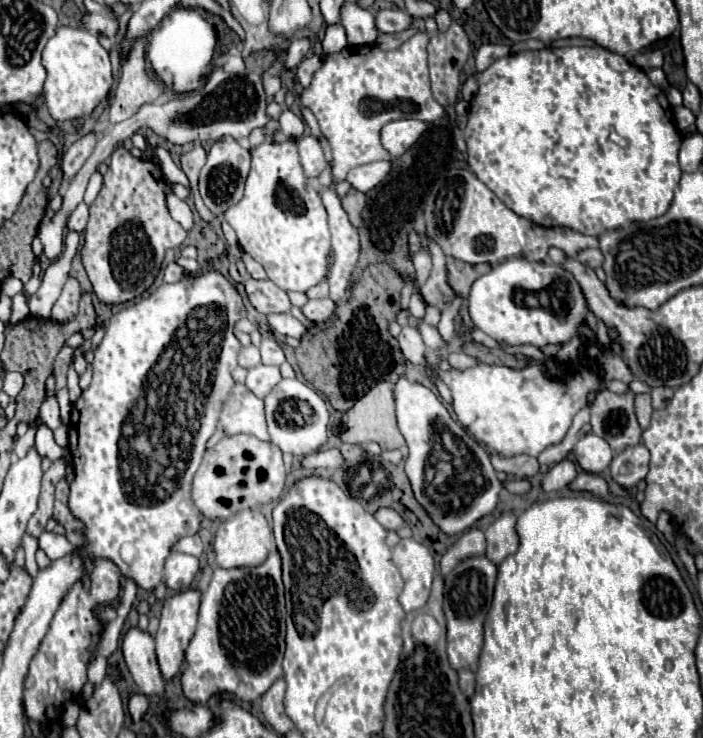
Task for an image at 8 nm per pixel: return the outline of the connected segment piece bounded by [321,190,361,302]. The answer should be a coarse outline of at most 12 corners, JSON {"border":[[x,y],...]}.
{"border":[[335,190],[321,200],[329,214],[335,262],[329,298],[351,288],[361,246]]}

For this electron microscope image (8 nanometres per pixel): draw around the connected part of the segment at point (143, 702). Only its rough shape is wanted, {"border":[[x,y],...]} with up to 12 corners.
{"border":[[129,696],[129,712],[133,720],[141,720],[147,712],[147,698]]}

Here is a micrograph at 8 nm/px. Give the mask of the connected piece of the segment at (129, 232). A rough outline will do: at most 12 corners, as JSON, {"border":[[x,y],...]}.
{"border":[[111,154],[83,266],[103,304],[185,240],[155,162]]}

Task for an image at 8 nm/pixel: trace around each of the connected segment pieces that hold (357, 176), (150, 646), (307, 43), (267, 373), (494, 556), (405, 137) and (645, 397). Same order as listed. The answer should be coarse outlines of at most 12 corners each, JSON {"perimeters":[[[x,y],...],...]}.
{"perimeters":[[[389,160],[353,168],[347,182],[359,192],[375,188],[391,170]],[[129,628],[123,654],[145,696],[163,696],[155,640]],[[295,38],[285,66],[295,68],[311,48],[309,38]],[[259,364],[247,372],[245,386],[265,398],[279,380],[277,366]],[[501,514],[487,530],[487,558],[499,566],[517,552],[515,516]],[[395,120],[381,128],[381,144],[399,158],[421,138],[427,124]],[[649,394],[635,396],[635,412],[647,428],[651,408]]]}

